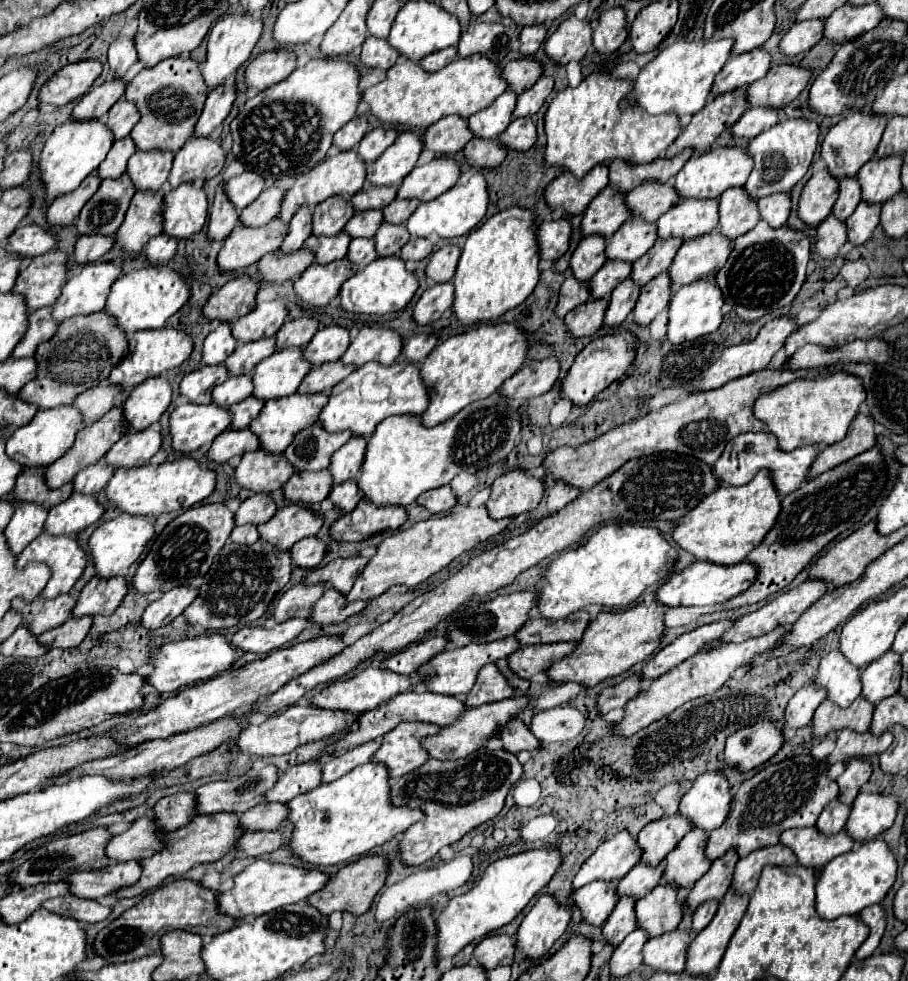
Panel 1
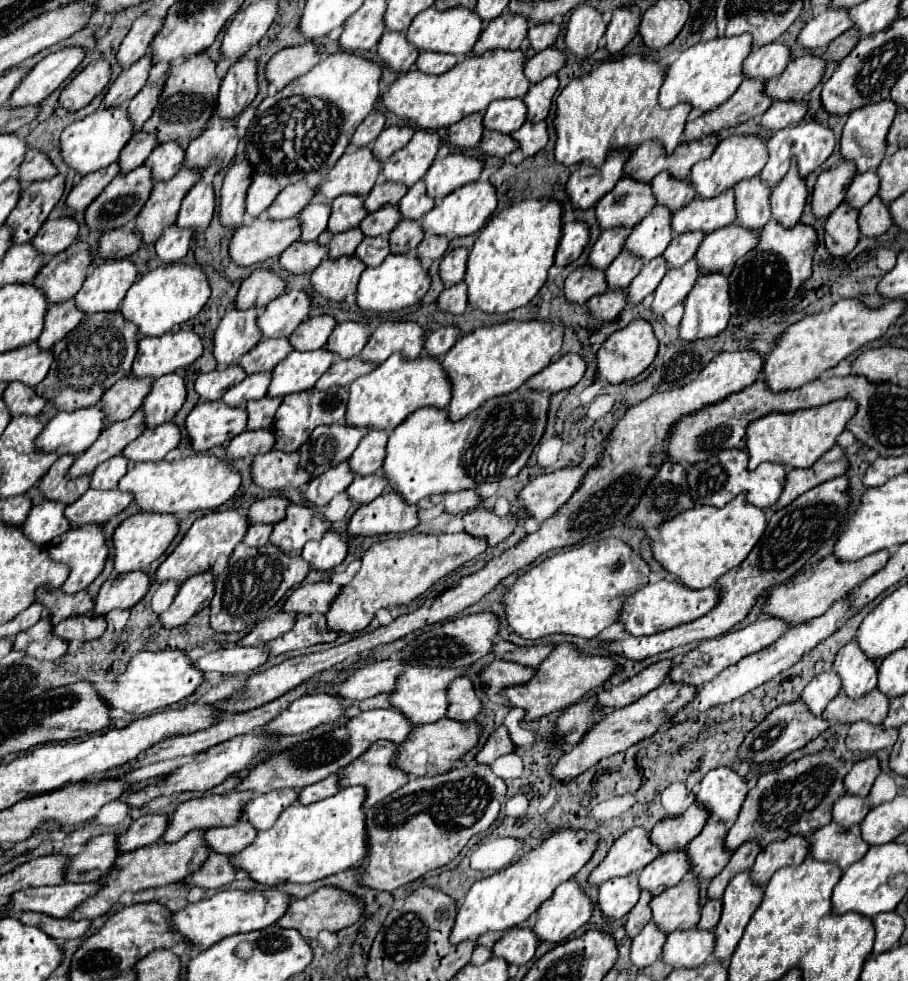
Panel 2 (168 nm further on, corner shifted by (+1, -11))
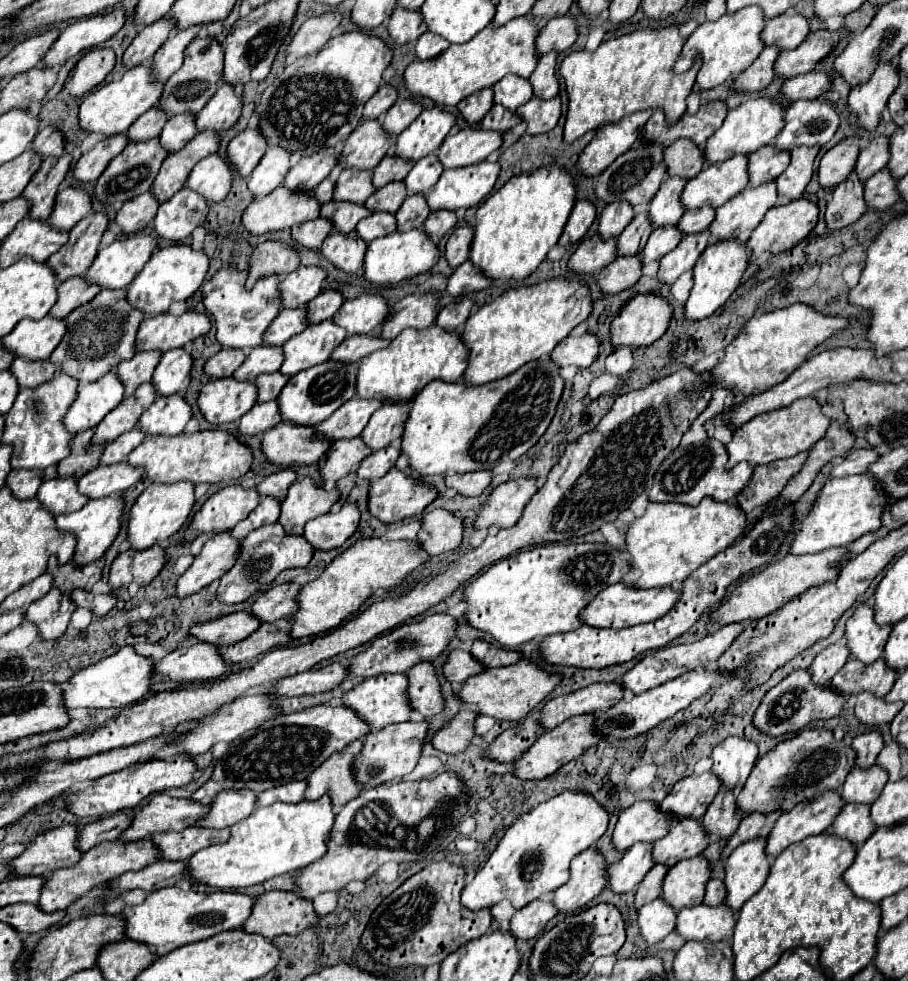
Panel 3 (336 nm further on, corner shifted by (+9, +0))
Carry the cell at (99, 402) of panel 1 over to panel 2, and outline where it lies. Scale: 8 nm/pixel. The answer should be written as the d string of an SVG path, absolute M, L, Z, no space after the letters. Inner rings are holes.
M132 375L112 385L100 399L106 423L128 419L142 405L142 399L150 391L150 385L152 379L134 379Z

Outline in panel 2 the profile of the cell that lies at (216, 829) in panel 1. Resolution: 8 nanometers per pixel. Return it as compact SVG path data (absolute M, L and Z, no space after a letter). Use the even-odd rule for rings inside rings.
M190 831L186 837L182 837L180 841L176 843L154 843L150 847L144 847L144 849L136 849L136 851L130 851L130 853L122 853L118 859L116 859L116 865L114 869L102 877L102 891L94 897L90 897L88 901L84 901L70 917L74 921L78 919L96 919L96 917L102 917L106 915L120 899L122 893L130 891L130 893L138 893L138 891L144 891L144 889L154 889L154 887L164 887L164 885L170 885L170 883L178 883L182 879L186 879L190 873L198 871L202 867L202 863L206 861L206 857L210 855L210 849L206 849L206 831Z

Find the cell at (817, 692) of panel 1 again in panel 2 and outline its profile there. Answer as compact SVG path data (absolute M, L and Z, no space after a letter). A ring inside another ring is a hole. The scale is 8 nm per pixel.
M824 671L824 673L816 675L810 681L810 685L806 685L800 699L812 711L812 715L818 717L818 715L822 715L826 705L838 695L838 691L840 691L838 675L832 671Z

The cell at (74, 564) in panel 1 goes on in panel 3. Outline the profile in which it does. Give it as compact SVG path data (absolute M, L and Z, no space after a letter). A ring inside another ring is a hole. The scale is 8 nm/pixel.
M110 496L110 498L92 498L84 508L70 512L70 514L60 514L56 518L56 524L60 530L74 532L78 538L78 546L74 552L74 562L78 566L90 564L98 560L116 540L120 528L122 528L122 518L124 518L124 498L122 496Z

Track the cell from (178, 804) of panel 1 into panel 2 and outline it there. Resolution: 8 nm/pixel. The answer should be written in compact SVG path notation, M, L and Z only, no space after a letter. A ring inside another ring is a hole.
M144 815L136 819L130 829L118 837L118 851L128 853L152 843L158 843L168 829L168 815Z

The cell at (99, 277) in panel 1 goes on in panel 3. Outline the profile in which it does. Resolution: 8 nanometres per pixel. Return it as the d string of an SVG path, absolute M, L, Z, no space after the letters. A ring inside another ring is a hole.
M138 232L132 236L118 236L116 242L98 252L86 280L100 288L124 288L140 274L156 246L158 240L154 234Z

